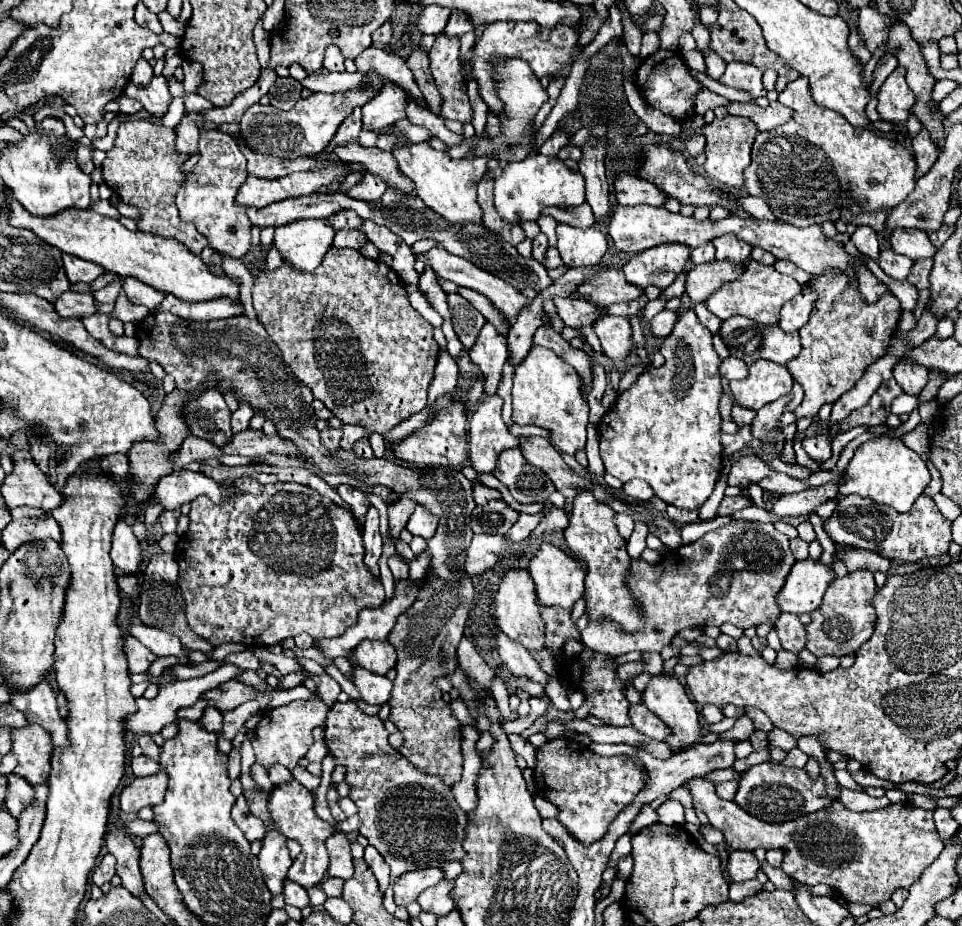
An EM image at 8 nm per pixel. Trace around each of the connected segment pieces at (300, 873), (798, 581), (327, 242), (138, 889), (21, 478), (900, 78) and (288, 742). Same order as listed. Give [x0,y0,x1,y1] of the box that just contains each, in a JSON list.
[[269,780,333,888],[777,560,835,612],[273,220,335,272],[105,828,145,898],[3,452,63,512],[877,66,915,124],[253,696,329,770]]

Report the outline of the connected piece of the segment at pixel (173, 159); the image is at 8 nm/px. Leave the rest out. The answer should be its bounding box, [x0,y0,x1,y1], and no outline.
[103,120,207,254]

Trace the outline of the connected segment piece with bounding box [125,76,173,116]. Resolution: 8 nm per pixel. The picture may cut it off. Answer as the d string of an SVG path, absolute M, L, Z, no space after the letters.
M153 76L153 80L147 84L147 88L139 88L133 82L129 82L125 86L127 96L137 98L143 108L153 114L153 116L165 116L169 112L169 104L173 100L171 92L169 92L169 82L165 80L165 76Z

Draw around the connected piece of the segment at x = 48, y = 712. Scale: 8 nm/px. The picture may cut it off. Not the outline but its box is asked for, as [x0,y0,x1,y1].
[11,682,71,748]

